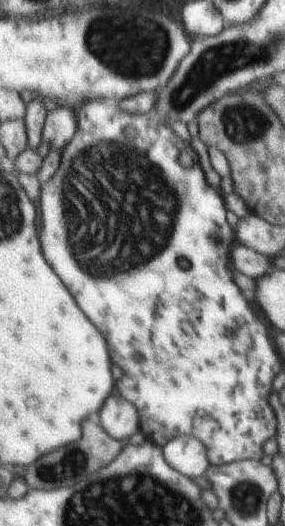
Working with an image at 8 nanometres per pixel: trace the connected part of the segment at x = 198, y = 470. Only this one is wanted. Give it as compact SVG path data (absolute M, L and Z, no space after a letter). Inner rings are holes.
M177 435L162 446L168 463L185 476L205 477L212 465L207 447L194 436Z

